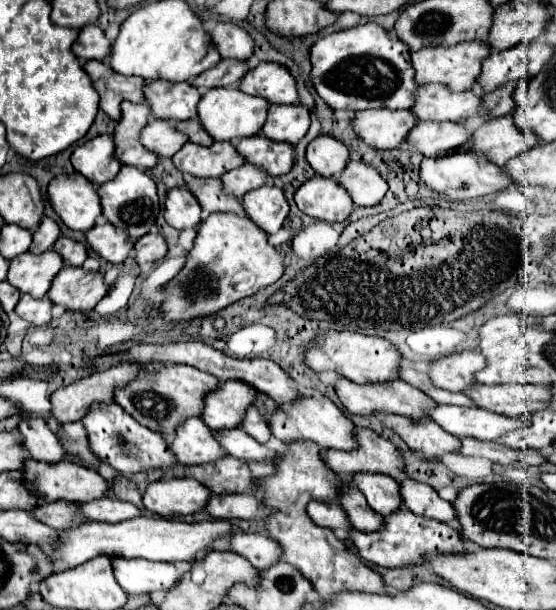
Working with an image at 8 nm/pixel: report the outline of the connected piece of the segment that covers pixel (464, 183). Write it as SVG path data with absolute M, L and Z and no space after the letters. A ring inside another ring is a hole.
M456 151L436 159L426 157L422 161L420 177L430 189L448 195L454 201L468 201L468 199L476 199L478 195L484 197L496 191L504 191L512 183L512 177L502 167L494 165L492 161L488 161L486 155L476 151Z

